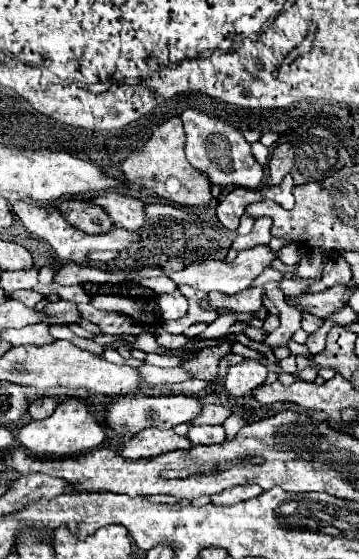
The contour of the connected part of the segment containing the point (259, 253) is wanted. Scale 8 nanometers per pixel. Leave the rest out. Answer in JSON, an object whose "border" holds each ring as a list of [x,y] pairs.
{"border":[[[253,246],[247,250],[241,250],[237,254],[237,258],[233,262],[217,262],[217,260],[207,260],[207,262],[197,262],[197,264],[185,264],[183,270],[179,272],[169,272],[165,276],[169,276],[177,286],[187,284],[193,286],[201,292],[221,292],[221,294],[237,294],[245,288],[251,286],[251,282],[265,270],[269,268],[269,264],[277,258],[277,254],[273,254],[267,246]]]}

